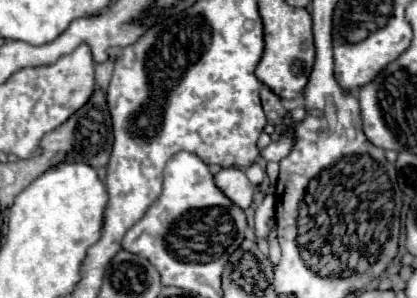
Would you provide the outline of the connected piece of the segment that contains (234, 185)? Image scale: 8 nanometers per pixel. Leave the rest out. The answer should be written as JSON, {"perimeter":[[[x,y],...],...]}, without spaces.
{"perimeter":[[[222,168],[216,174],[216,184],[218,188],[222,188],[222,192],[234,200],[234,204],[238,204],[240,208],[248,208],[252,204],[254,198],[254,186],[250,184],[248,176],[244,174],[244,170],[240,168]]]}

